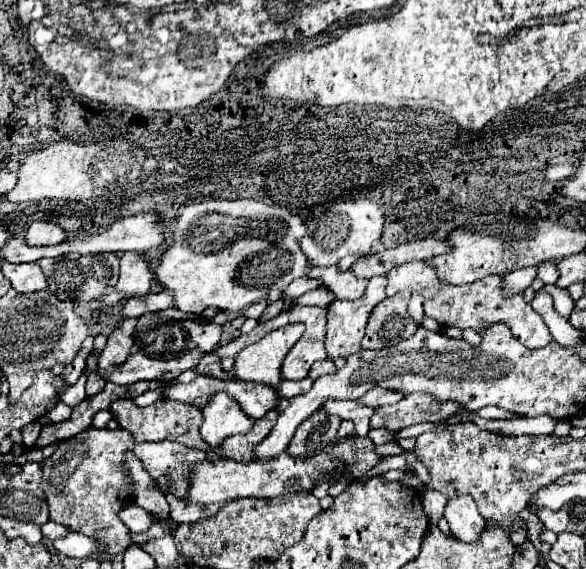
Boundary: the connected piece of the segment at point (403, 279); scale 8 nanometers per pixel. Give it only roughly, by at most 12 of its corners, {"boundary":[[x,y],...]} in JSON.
{"boundary":[[429,260],[389,274],[387,296],[419,290],[441,326],[505,322],[527,348],[551,332],[501,276],[453,286]]}

